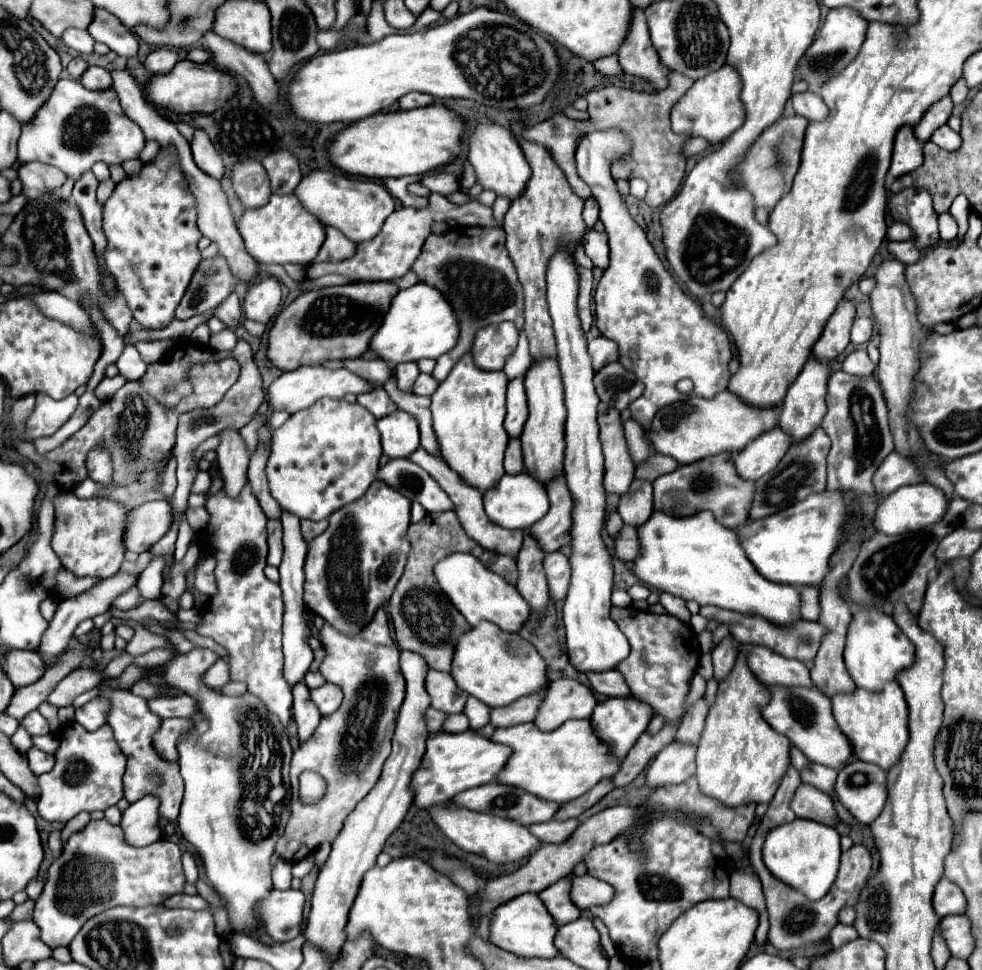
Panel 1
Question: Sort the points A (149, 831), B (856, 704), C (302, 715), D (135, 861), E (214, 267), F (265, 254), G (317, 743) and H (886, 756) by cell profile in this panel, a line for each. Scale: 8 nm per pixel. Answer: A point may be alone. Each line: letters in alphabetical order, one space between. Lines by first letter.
A
B H
C
D
E
F
G

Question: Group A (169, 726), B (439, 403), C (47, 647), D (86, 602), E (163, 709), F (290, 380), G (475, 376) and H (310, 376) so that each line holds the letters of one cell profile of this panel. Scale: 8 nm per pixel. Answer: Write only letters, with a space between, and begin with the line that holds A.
A
B G
C D
E
F H

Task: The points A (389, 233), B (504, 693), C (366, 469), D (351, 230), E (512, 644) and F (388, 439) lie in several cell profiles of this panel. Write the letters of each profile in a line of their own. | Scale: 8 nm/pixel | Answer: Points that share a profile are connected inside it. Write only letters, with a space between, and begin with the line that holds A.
A
B E
C
D
F

